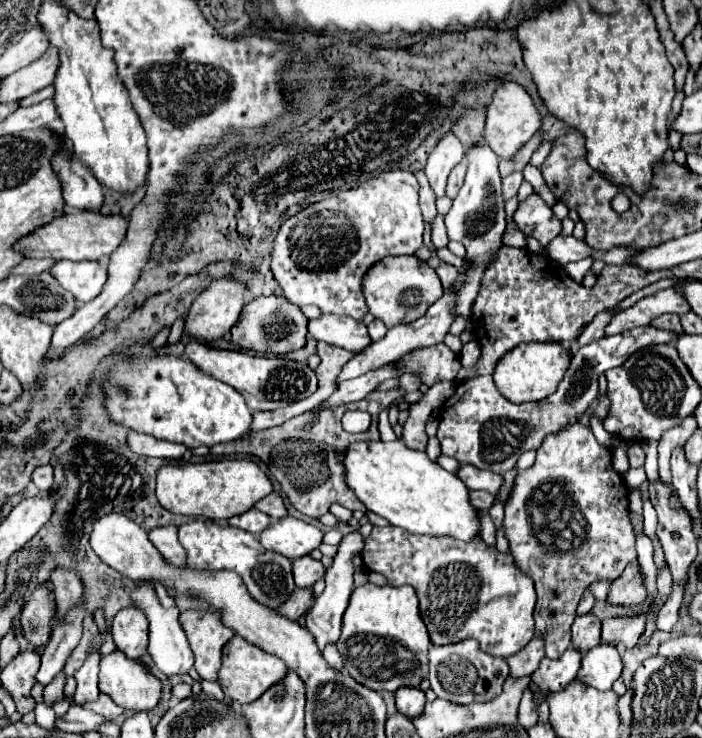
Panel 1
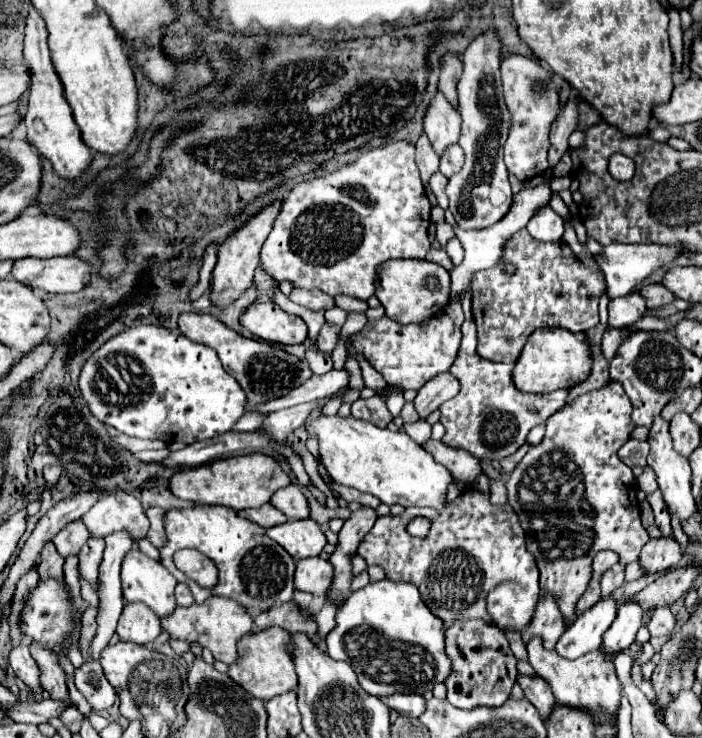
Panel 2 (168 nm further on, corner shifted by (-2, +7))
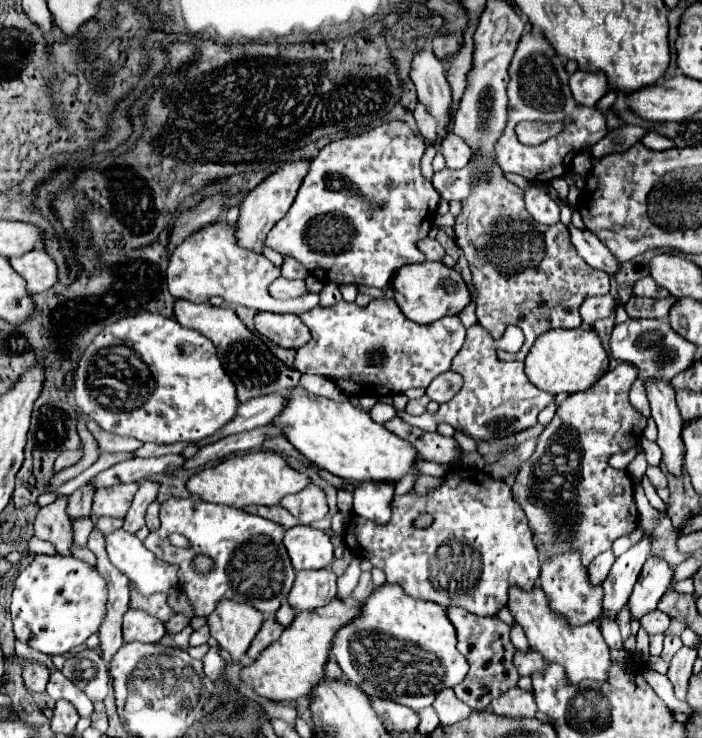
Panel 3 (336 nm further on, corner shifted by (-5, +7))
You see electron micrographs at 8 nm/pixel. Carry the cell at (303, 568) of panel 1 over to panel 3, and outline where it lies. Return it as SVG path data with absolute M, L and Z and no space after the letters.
M331 570L297 572L287 602L297 610L315 610L329 604L337 596L337 576Z

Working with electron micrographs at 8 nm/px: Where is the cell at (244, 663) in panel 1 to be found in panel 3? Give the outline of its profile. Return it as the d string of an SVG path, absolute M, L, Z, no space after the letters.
M333 598L323 608L315 608L313 612L299 612L291 622L291 626L283 630L279 640L269 644L269 648L265 648L265 652L261 652L261 656L253 664L241 668L241 680L255 694L273 702L287 702L307 696L311 686L315 686L325 674L323 666L329 656L333 634L343 624L353 620L357 616L357 610L359 604L347 608L339 598Z

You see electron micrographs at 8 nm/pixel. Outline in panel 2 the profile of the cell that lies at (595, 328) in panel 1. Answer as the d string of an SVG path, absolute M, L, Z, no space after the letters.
M610 244L600 254L596 254L596 262L606 276L608 294L610 298L614 298L614 296L630 294L632 288L642 284L654 270L672 262L678 256L678 252L682 252L682 248L662 248L662 246L646 246L646 244L636 244L636 246L634 244Z

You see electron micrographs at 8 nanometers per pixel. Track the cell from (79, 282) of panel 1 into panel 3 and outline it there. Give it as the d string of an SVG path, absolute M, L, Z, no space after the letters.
M45 250L27 252L19 258L9 260L13 270L27 280L29 292L45 292L51 290L59 282L59 272L55 260Z

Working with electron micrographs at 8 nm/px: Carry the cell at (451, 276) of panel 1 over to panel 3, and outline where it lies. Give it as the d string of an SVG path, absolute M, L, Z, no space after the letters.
M431 238L421 240L421 242L419 242L419 248L421 248L421 252L427 256L427 260L443 260L443 256L445 256L443 246L441 246L437 240L431 240Z

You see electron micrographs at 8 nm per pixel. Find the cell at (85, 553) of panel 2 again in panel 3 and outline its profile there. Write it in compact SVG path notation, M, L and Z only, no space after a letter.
M103 516L103 518L97 518L97 520L95 520L95 528L97 528L103 536L109 536L109 532L115 532L117 528L121 528L121 524L123 524L123 520L107 518L107 516Z

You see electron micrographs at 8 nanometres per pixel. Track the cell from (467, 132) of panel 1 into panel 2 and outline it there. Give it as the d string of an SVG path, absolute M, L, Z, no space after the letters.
M454 52L444 54L442 60L440 60L440 82L438 82L438 90L454 106L456 106L456 84L458 84L458 76L460 74L462 74L462 62L460 62L458 54L454 54Z

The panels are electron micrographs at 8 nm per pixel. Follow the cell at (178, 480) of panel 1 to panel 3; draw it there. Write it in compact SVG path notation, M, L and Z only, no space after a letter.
M267 450L245 456L231 456L229 460L223 460L215 466L201 468L187 480L187 490L205 502L245 508L249 504L279 504L283 496L301 492L307 484L311 484L311 480L305 474L293 470L283 456Z

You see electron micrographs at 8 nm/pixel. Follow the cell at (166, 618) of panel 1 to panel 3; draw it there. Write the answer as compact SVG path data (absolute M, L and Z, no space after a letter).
M119 528L113 534L109 534L105 540L107 540L109 560L129 578L131 586L141 596L151 596L151 594L157 594L157 592L173 594L179 588L177 586L177 568L173 568L171 564L165 564L163 560L157 560L157 556L153 556L153 552L149 552L137 536Z

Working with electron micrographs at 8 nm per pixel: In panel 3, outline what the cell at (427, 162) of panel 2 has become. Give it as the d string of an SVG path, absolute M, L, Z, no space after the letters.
M419 104L419 106L415 108L415 120L417 120L417 128L419 128L421 136L427 138L427 140L435 146L435 138L437 138L435 120L433 120L433 116L429 116L429 114L425 112L425 106Z

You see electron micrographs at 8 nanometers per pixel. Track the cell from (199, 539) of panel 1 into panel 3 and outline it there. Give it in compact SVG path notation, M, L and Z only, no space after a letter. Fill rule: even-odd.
M169 498L167 502L161 504L161 528L157 532L151 532L147 540L143 542L157 558L173 564L179 568L179 586L181 590L189 596L191 606L195 608L197 616L209 616L215 610L215 604L223 598L237 600L243 604L249 604L257 608L259 612L265 612L265 616L271 616L273 612L279 610L281 602L287 600L287 594L291 590L291 584L295 580L295 570L289 562L289 556L283 546L283 526L269 522L261 516L251 516L241 508L225 506L225 504L209 504L203 500L179 500L179 498ZM179 532L189 540L189 548L177 548L169 542L169 534ZM195 554L207 554L215 562L215 570L201 576L193 570L191 560Z

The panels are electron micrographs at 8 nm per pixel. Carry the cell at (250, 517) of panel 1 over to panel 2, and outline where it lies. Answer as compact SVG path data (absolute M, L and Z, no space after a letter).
M264 504L260 508L252 508L252 510L240 510L238 512L242 518L250 520L250 522L256 522L260 524L262 528L270 528L270 526L278 526L278 524L284 524L288 518L278 510L274 508L272 504Z

